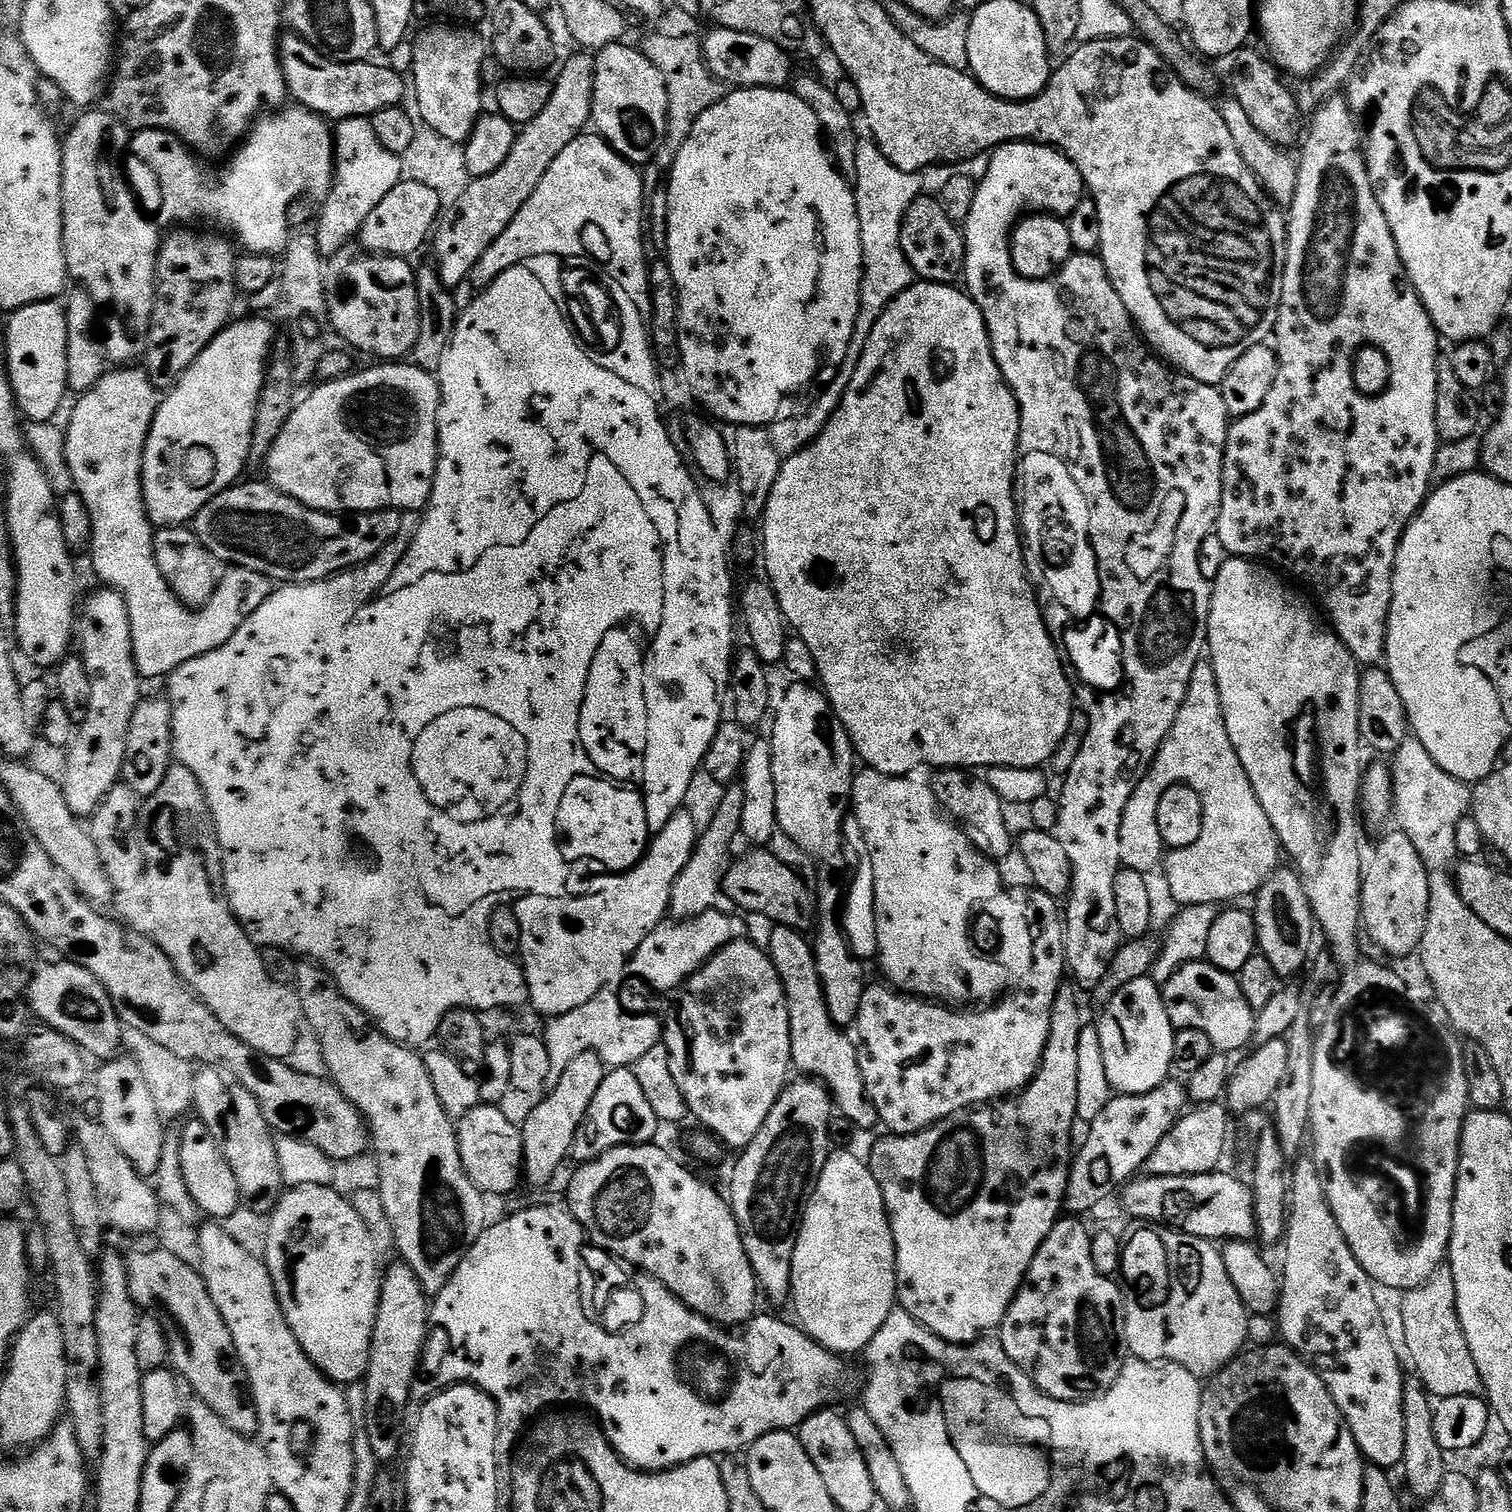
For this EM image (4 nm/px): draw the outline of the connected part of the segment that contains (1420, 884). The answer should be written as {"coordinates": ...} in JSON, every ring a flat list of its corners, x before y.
{"coordinates":[[1392,830,1368,860,1361,886,1362,928,1384,952,1392,956,1408,956,1419,949,1424,940,1430,906,1428,871,1404,832]]}

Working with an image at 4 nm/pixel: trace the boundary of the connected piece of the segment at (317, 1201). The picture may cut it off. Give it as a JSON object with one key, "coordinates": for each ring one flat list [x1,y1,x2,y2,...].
{"coordinates":[[326,1185,288,1188,270,1213,269,1241,263,1261,268,1265,286,1322,310,1362,314,1362,316,1369,337,1386,359,1385,368,1375,372,1325,376,1323,376,1307,380,1304,382,1264,351,1199,347,1195,339,1196,335,1190,335,1187]]}

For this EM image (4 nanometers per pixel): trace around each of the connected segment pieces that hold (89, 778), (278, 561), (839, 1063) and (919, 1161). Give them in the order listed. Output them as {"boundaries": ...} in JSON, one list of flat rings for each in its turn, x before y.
{"boundaries":[[[111,586,101,589,82,604,78,648,80,644,86,674,90,674,90,710,78,725,75,739,67,749,68,765,64,768,62,779,66,806,70,806,72,813,81,818,91,817,106,794,121,783,126,738,134,710,142,699,142,677,136,669,136,659,132,653,132,631,125,597]],[[237,482,225,492,210,498,210,502,206,502,202,510,198,510,194,531,206,546,206,550,210,550,210,554,216,556,217,561,228,566,254,570,273,582,309,584,312,580,327,580,336,573,367,565,372,562,368,560,374,559,400,532,401,513,395,508,355,514,319,512,307,508,302,502,290,498,284,492,279,492,267,482,244,483]],[[795,928,771,929,766,951,772,964,778,970,780,980,786,990,790,1010,790,1046,792,1047,792,1068,805,1077,824,1085,832,1094,832,1102,837,1113,840,1112,852,1124,860,1128,877,1127,880,1115,870,1102,868,1091,860,1069,860,1053,853,1037,832,1020,828,1003,824,997,824,983,816,965,813,945,808,944,805,933]],[[1061,986,1058,998,1050,1014,1050,1038,1044,1048,1044,1061,1036,1071,1036,1077,1026,1085,1024,1091,1013,1094,1003,1102,992,1102,987,1106,977,1106,963,1112,955,1112,937,1124,931,1124,925,1132,915,1132,909,1136,884,1134,884,1137,866,1156,868,1169,874,1174,886,1202,888,1221,892,1227,892,1237,896,1243,896,1298,899,1307,904,1308,922,1327,930,1329,938,1338,951,1344,974,1344,977,1340,995,1333,1006,1318,1014,1302,1016,1292,1024,1285,1024,1275,1028,1273,1034,1254,1046,1242,1050,1230,1061,1219,1064,1208,1064,1196,1067,1194,1068,1176,1071,1173,1074,1146,1072,1148,1072,1127,1078,1124,1076,1107,1078,1106,1078,1042,1079,1035,1086,1025,1086,1019,1080,1013,1080,1004,1076,1001,1075,987]]]}

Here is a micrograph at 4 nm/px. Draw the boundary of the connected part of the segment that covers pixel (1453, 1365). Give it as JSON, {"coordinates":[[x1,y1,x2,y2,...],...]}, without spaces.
{"coordinates":[[1441,1270,1420,1288,1403,1293,1400,1320,1404,1323,1404,1344,1416,1367,1415,1375,1433,1397,1456,1395,1480,1396,1484,1383,1474,1366,1474,1358,1466,1352,1466,1334,1456,1313,1456,1291,1451,1271]]}

